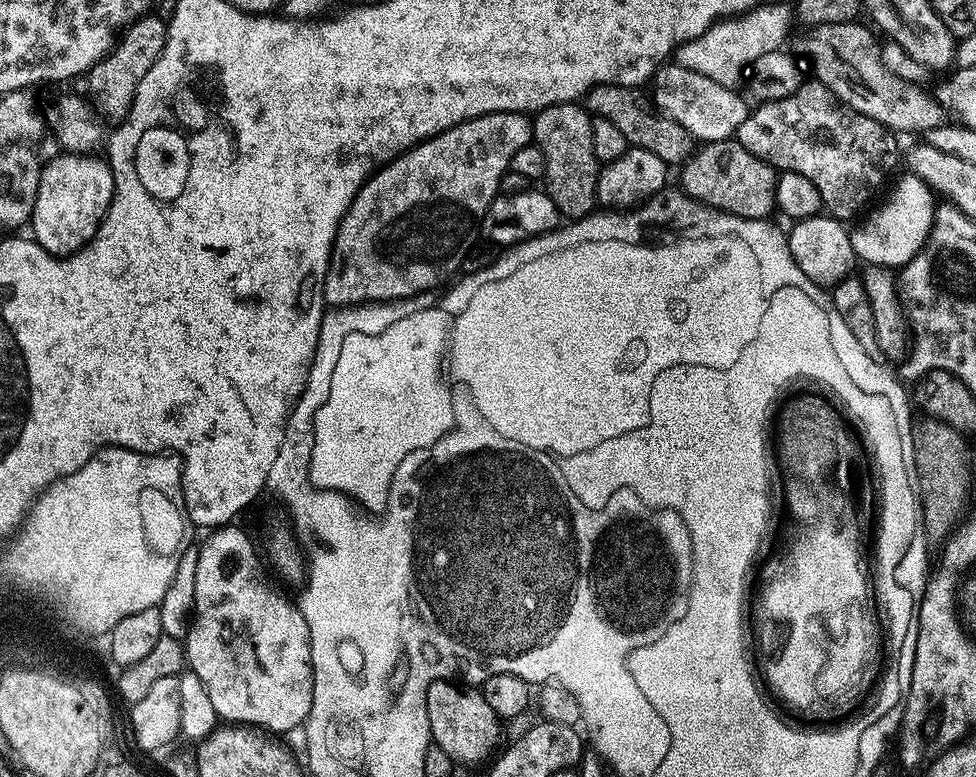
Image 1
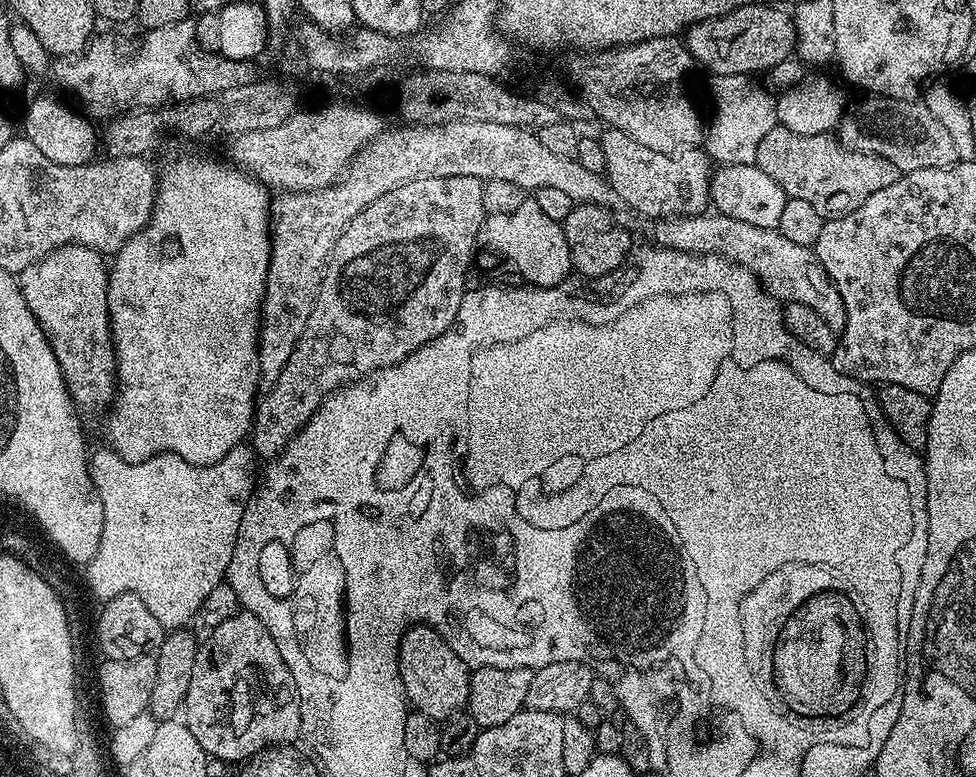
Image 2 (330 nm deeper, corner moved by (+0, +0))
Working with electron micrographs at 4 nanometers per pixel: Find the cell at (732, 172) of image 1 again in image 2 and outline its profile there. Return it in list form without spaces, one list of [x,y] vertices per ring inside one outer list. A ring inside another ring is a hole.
[[[605,127],[603,131],[598,136],[602,154],[606,154],[603,175],[617,201],[629,204],[640,216],[655,218],[698,216],[709,207],[714,164],[703,147],[659,152],[642,146],[642,142],[634,142],[630,134],[617,128]]]

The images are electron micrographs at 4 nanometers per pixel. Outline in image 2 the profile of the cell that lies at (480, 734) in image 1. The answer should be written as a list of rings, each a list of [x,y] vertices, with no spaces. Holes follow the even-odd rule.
[[[413,624],[400,640],[398,658],[400,677],[407,703],[413,709],[426,714],[431,720],[443,722],[458,712],[465,711],[470,694],[470,665],[458,658],[454,650],[427,624]]]

